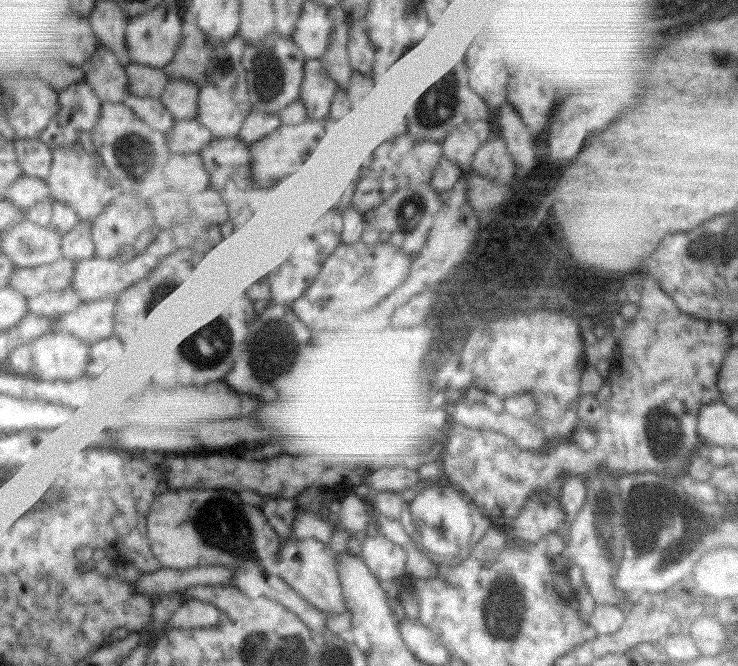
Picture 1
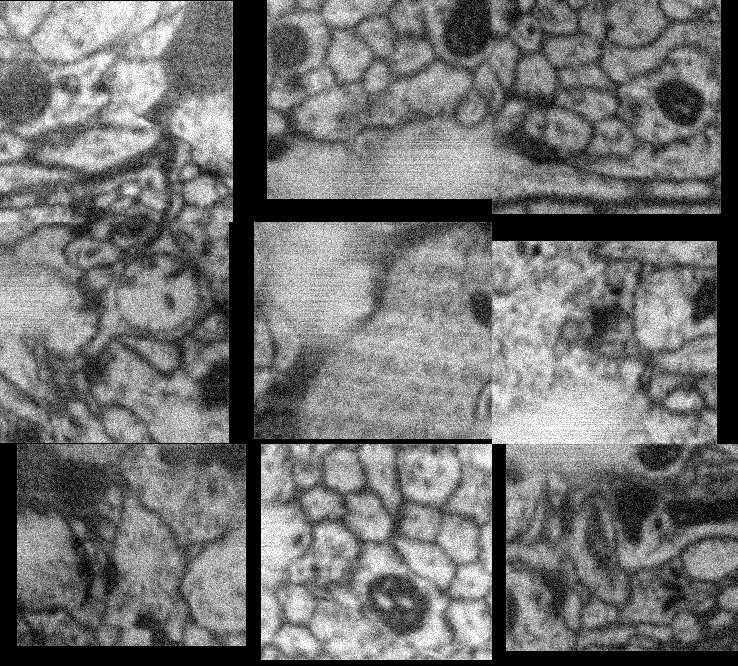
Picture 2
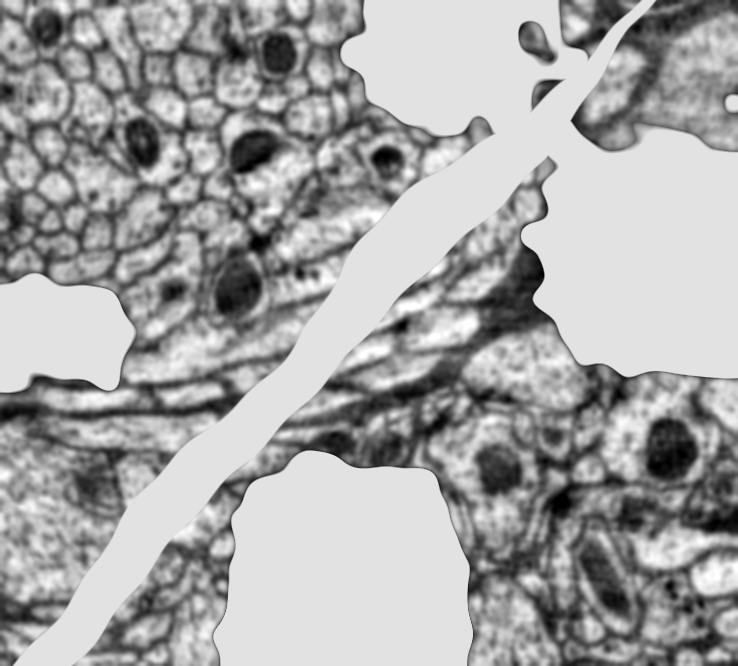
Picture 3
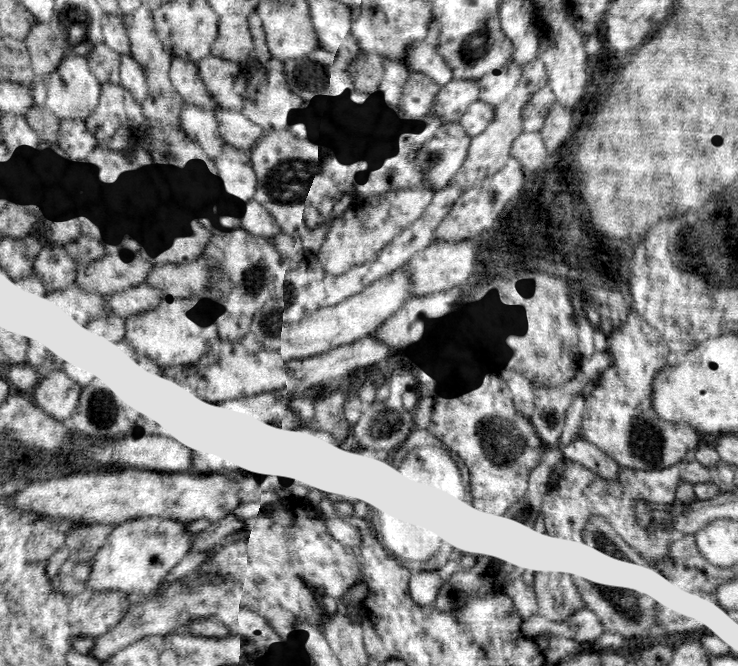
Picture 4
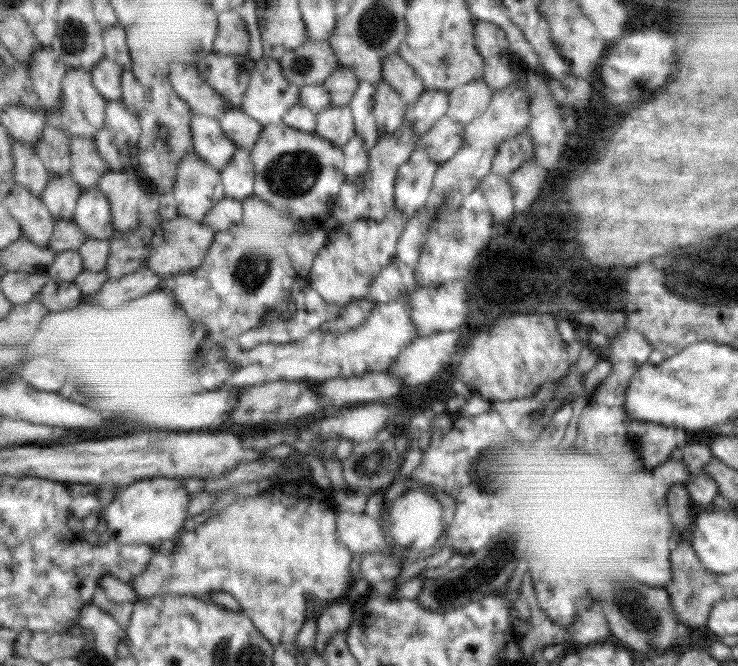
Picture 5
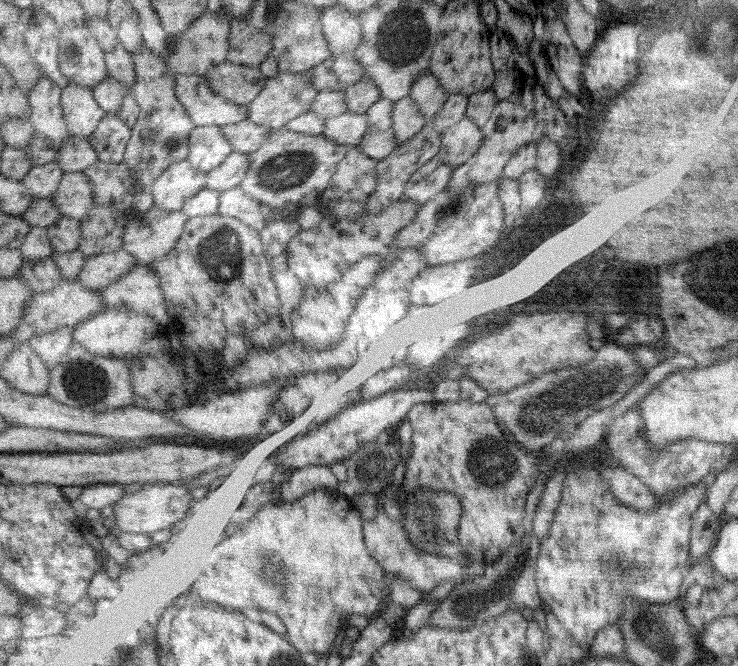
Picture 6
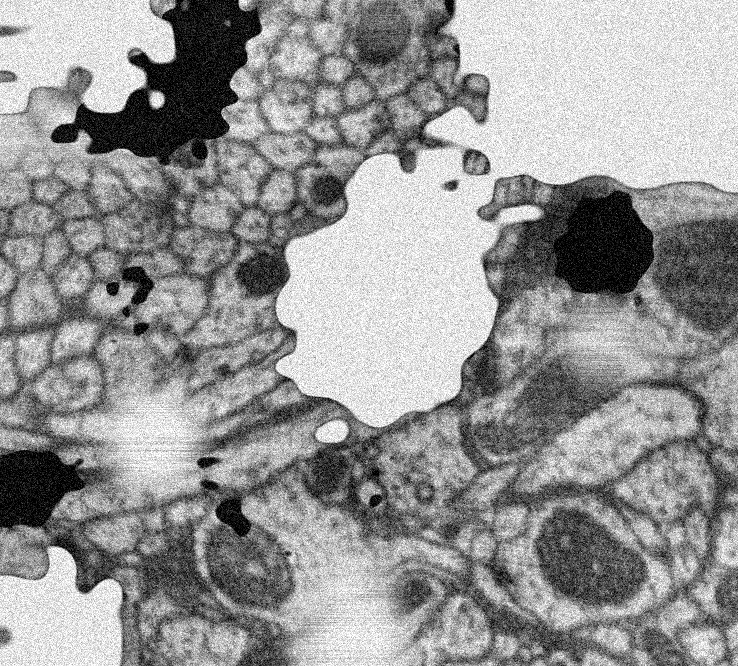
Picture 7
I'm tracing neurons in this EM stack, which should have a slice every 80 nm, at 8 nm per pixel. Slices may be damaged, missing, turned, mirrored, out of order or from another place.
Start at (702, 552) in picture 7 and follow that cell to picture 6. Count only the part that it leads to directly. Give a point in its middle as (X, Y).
(727, 481)

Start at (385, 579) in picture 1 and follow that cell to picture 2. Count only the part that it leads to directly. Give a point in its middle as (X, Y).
(67, 331)

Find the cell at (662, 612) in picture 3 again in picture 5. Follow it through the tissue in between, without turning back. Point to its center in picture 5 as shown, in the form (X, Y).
(694, 590)

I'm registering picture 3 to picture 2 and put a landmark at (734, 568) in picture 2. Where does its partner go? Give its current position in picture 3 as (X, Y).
(735, 588)

